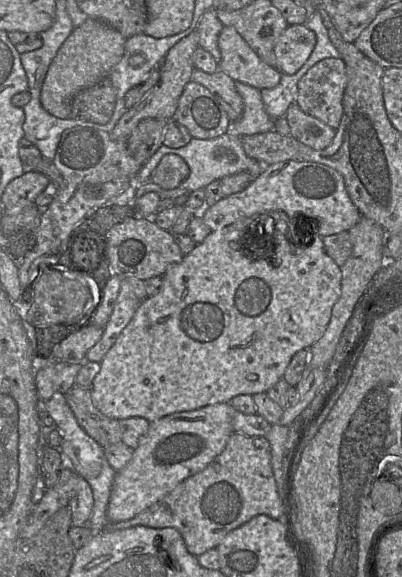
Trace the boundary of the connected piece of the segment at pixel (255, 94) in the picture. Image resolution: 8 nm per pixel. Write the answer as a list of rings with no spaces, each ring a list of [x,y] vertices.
[[[235,82],[235,86],[243,100],[244,109],[240,119],[229,120],[228,132],[246,136],[274,130],[275,122],[265,111],[260,90],[242,82]]]

